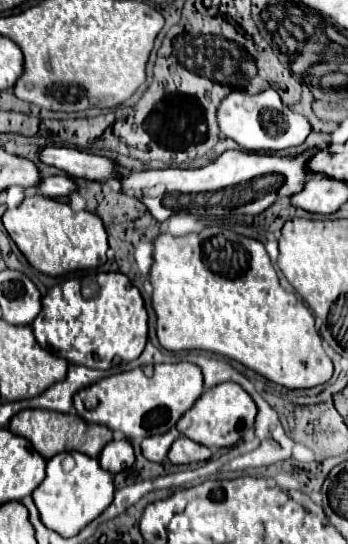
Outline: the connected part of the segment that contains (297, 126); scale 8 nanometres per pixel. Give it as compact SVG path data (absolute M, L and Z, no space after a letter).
M265 89L257 95L247 95L245 91L231 91L217 107L217 123L223 137L233 139L245 151L281 151L289 147L297 147L305 141L311 127L307 119L299 113L289 111L275 89Z

